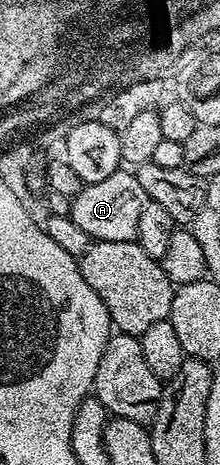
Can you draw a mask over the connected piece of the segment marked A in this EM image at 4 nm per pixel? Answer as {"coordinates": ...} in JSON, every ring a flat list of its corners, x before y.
{"coordinates":[[120,167,108,179,100,179,100,183,83,184,81,191,70,202,70,218,94,241,133,241,138,236,140,214,146,206,146,192,140,187,137,172]]}

